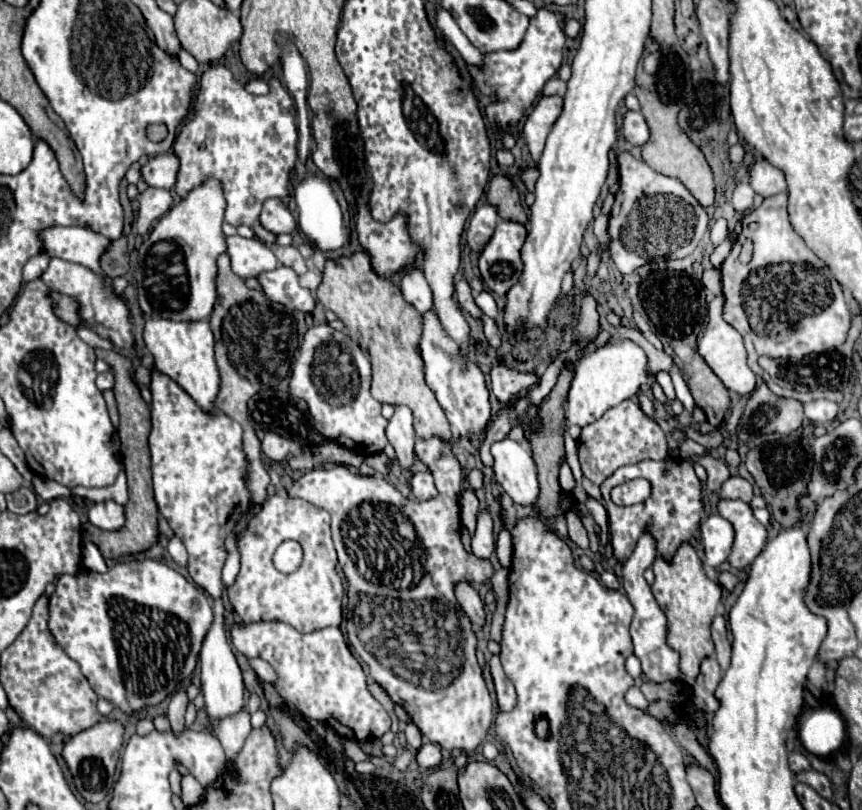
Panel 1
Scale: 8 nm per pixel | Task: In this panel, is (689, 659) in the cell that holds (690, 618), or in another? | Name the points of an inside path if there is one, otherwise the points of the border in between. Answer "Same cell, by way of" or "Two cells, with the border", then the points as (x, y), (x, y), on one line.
Same cell, by way of (689, 639)

